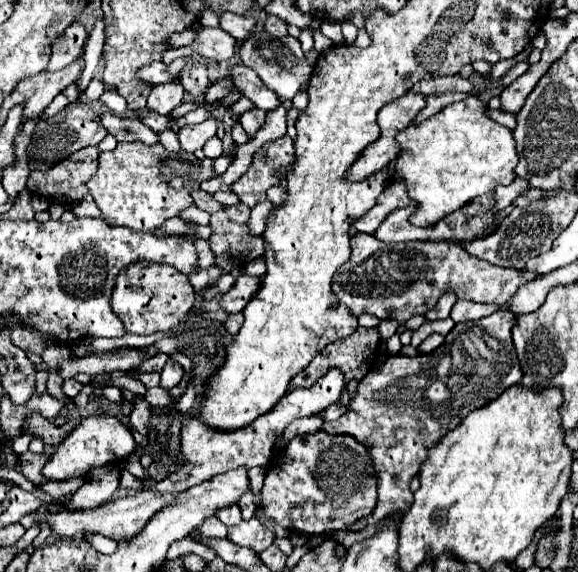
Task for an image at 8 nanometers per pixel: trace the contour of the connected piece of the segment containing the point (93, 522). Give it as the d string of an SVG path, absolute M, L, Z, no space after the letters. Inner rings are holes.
M135 492L133 496L127 496L127 498L119 498L115 502L107 502L107 504L101 504L97 508L91 508L91 510L69 510L65 506L61 506L61 510L57 510L55 514L47 512L47 518L45 522L51 526L51 530L57 534L57 536L63 536L63 538L71 538L75 534L85 534L85 532L97 532L97 534L103 534L103 536L109 536L113 540L125 540L125 538L131 538L135 536L135 532L143 530L145 528L145 522L149 522L149 518L161 510L165 504L171 504L177 496L173 494L157 494L157 492Z

